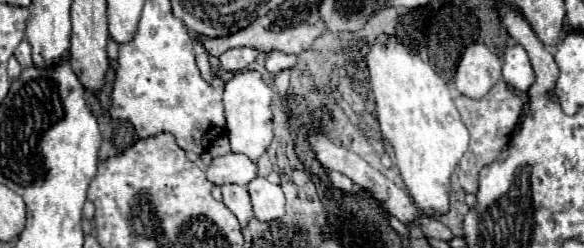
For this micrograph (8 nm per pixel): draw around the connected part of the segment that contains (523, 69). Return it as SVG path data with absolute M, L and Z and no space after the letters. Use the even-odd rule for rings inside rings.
M521 44L509 46L503 56L503 78L515 90L527 92L535 82L535 72L531 68L529 56Z

